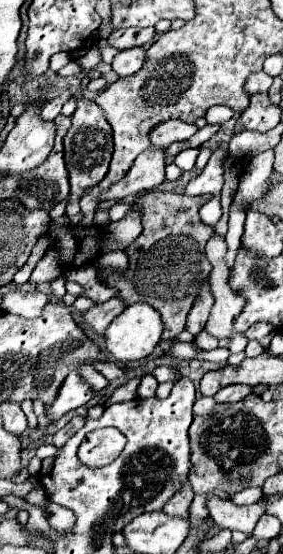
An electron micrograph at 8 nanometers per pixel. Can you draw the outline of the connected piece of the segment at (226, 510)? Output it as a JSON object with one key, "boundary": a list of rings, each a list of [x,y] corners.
{"boundary":[[[209,495],[207,509],[209,509],[211,519],[219,527],[239,529],[239,531],[249,533],[249,535],[257,523],[257,519],[265,513],[265,507],[261,507],[261,503],[253,503],[249,507],[237,507],[229,499],[219,499],[217,495]]]}

